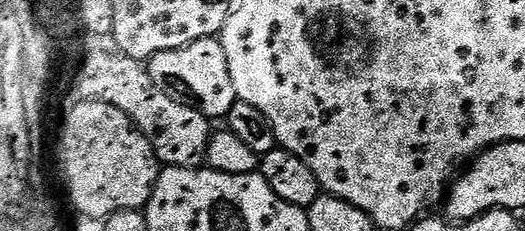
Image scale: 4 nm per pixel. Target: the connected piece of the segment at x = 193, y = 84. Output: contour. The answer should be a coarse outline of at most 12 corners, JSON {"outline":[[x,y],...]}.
{"outline":[[216,37],[162,51],[146,68],[154,87],[206,118],[237,103]]}

